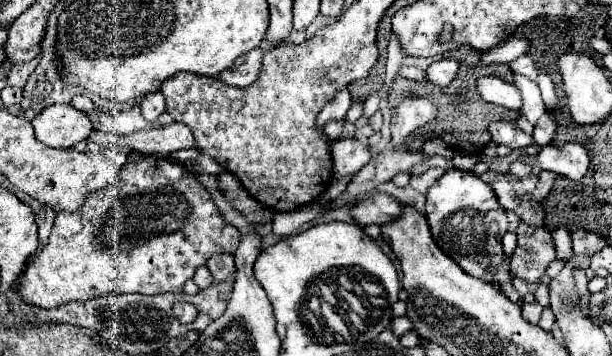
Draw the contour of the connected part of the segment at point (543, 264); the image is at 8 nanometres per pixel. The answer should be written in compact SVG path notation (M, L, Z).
M525 223L517 229L517 249L510 262L511 275L528 282L538 282L555 259L555 245L545 227L529 227Z

